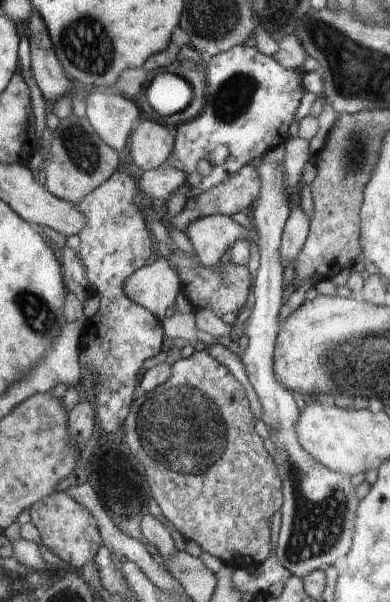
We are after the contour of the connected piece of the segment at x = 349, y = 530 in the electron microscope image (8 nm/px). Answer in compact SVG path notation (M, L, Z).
M277 146L276 150L269 151L269 153L265 155L264 163L260 167L257 167L261 176L261 191L257 202L252 206L254 208L252 208L253 213L250 217L258 236L260 236L258 250L261 259L260 267L256 274L256 282L254 282L254 307L252 308L252 314L248 320L248 327L244 330L245 336L241 343L245 346L241 361L247 372L248 380L260 399L262 410L264 410L262 421L268 426L268 430L270 430L268 440L276 446L275 459L284 483L285 501L283 509L281 510L280 520L278 521L276 554L274 558L293 575L303 578L313 570L326 570L327 567L332 566L332 564L341 564L344 560L344 557L348 554L352 546L353 532L355 529L355 514L357 513L359 499L356 497L356 489L352 485L350 475L326 468L326 465L318 462L303 449L299 441L299 434L297 433L297 424L301 412L298 411L296 402L292 398L293 392L279 382L274 372L273 354L277 332L279 331L279 310L283 305L285 297L283 294L285 292L285 288L283 287L284 270L279 255L279 246L285 222L288 220L290 214L290 206L288 206L290 200L285 197L285 193L283 192L281 160L284 153L285 147Z

